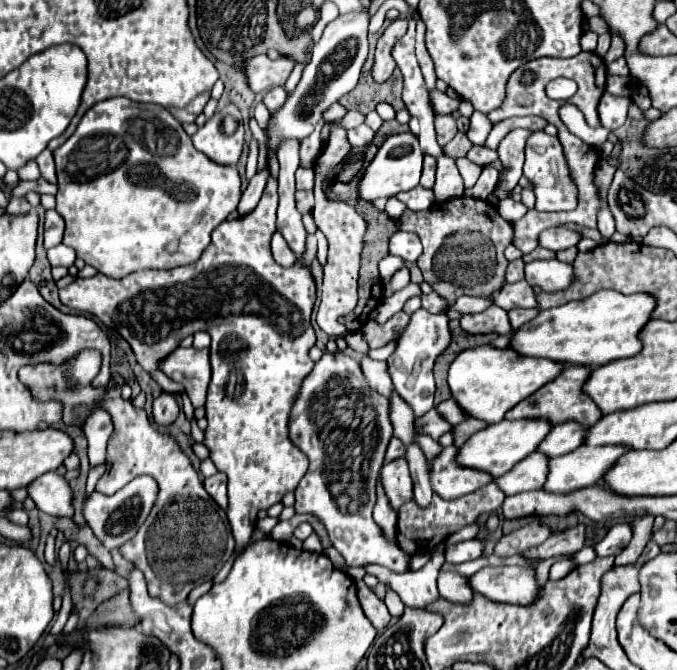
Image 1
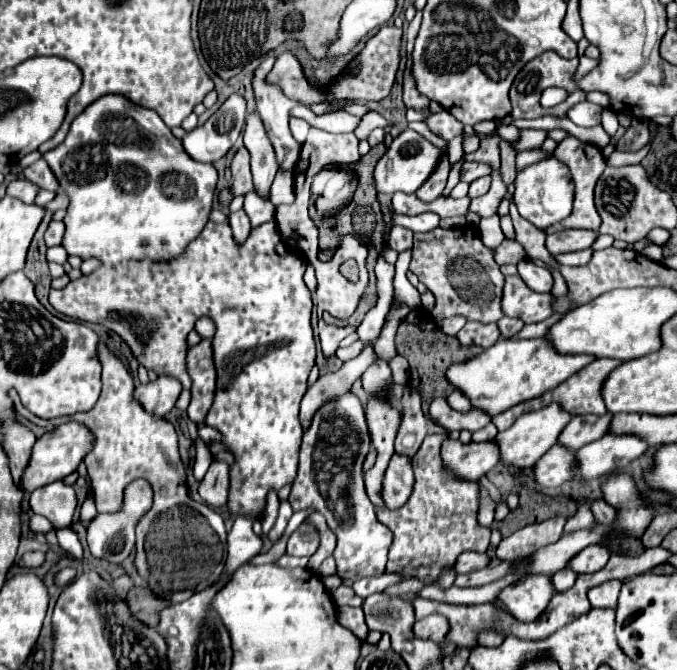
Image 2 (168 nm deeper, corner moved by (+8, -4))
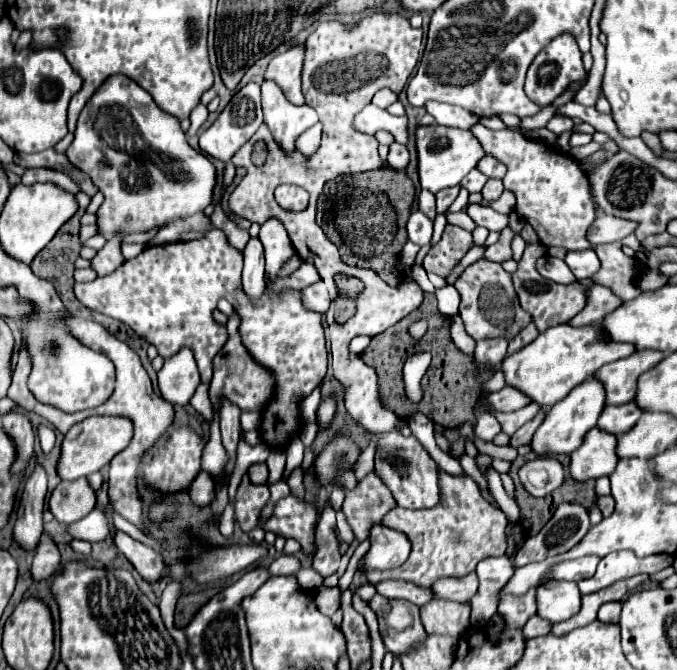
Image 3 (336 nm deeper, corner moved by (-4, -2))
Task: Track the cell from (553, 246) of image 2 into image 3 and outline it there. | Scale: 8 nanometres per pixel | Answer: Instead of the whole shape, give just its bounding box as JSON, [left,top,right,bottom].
[588,215,636,245]

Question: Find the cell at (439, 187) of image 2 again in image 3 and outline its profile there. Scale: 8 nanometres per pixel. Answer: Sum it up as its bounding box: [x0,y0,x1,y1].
[436,187,460,213]

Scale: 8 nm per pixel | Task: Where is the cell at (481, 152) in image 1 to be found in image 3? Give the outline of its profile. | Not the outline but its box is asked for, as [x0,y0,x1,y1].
[462,169,488,193]

